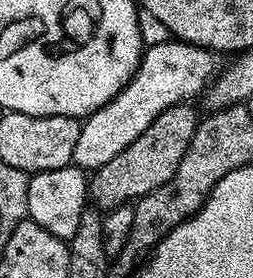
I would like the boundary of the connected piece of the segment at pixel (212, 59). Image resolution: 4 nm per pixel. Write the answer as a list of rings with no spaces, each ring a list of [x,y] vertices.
[[[168,39],[165,43],[148,45],[143,50],[137,71],[131,76],[129,84],[122,89],[113,100],[105,103],[81,124],[81,135],[77,139],[77,147],[73,150],[73,162],[84,171],[94,171],[105,167],[109,159],[113,159],[133,139],[138,139],[149,128],[149,123],[161,115],[169,107],[190,102],[204,92],[220,72],[220,54],[190,45],[178,39]]]

